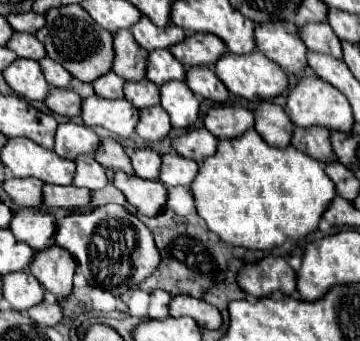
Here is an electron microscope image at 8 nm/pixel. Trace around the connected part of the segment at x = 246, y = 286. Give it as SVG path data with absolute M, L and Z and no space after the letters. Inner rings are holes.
M266 257L254 265L246 265L238 275L238 285L252 299L270 297L276 291L294 295L296 281L294 269L282 257Z

